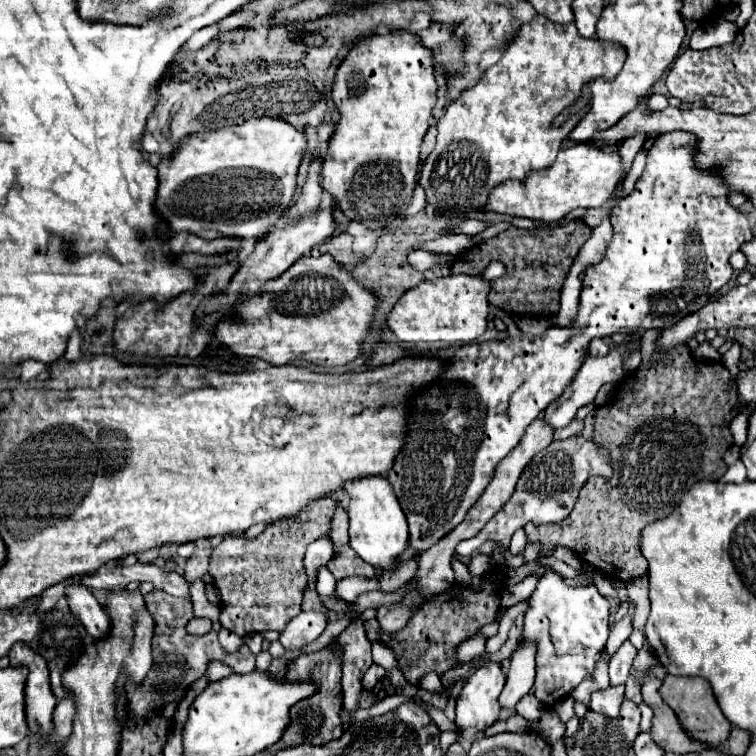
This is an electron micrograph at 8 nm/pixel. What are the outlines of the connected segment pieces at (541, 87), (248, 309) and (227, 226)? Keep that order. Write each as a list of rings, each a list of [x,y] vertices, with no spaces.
[[[537,14],[531,22],[523,24],[513,42],[503,50],[501,60],[487,68],[483,78],[473,88],[467,88],[455,102],[451,102],[437,124],[436,147],[427,158],[421,174],[421,186],[425,188],[427,202],[433,212],[445,214],[451,218],[451,224],[459,224],[465,220],[459,208],[481,208],[497,184],[513,178],[523,180],[531,170],[549,168],[567,138],[561,128],[551,126],[555,116],[573,104],[579,98],[581,88],[593,78],[615,78],[621,72],[623,62],[625,50],[619,42],[583,38],[573,22],[555,24]]]
[[[329,254],[299,258],[283,274],[261,286],[255,296],[235,304],[235,320],[219,322],[219,334],[215,336],[235,356],[259,358],[271,366],[305,360],[333,368],[357,358],[359,346],[369,334],[375,308],[375,294],[355,282],[349,270],[337,270],[337,262]]]
[[[251,118],[239,126],[201,130],[183,138],[169,158],[163,158],[157,166],[159,188],[153,202],[155,214],[167,224],[165,238],[187,232],[205,240],[215,238],[251,238],[269,232],[273,220],[289,206],[295,186],[297,170],[307,148],[303,132],[275,118]]]

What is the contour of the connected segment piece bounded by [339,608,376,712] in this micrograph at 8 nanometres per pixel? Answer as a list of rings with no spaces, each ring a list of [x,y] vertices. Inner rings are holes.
[[[367,609],[339,634],[339,644],[343,646],[343,704],[349,712],[357,710],[359,694],[363,692],[363,674],[373,664],[371,642],[365,636],[364,623],[375,616],[375,609]]]

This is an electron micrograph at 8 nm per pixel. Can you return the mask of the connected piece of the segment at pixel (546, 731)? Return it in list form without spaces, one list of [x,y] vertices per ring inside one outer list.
[[[549,710],[549,712],[545,712],[545,714],[541,716],[541,720],[539,720],[539,724],[537,724],[537,730],[539,730],[539,734],[541,734],[549,744],[555,744],[557,740],[563,738],[563,734],[565,734],[565,724],[561,722],[561,718],[559,718],[559,714],[557,714],[555,710]]]

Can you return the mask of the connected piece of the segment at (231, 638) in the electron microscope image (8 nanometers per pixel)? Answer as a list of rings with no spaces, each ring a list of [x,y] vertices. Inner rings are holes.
[[[225,628],[219,630],[219,642],[221,642],[221,646],[223,646],[227,652],[237,652],[239,646],[243,644],[243,640],[241,640],[239,636],[235,636],[233,632],[227,632]]]

